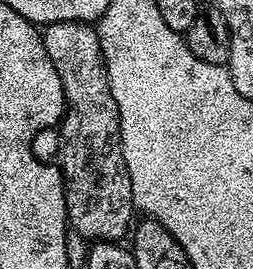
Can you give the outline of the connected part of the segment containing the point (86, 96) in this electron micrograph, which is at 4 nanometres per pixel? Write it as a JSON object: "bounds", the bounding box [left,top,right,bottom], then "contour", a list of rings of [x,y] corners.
{"bounds":[41,20,133,242],"contour":[[[74,20],[73,22],[57,22],[56,24],[46,25],[41,32],[43,45],[49,54],[49,62],[53,62],[53,66],[57,69],[57,78],[61,78],[61,86],[63,87],[63,99],[65,101],[65,111],[61,121],[61,129],[63,128],[63,145],[59,148],[59,157],[57,163],[59,171],[63,174],[63,189],[65,190],[65,206],[67,207],[67,222],[72,229],[75,228],[81,235],[87,239],[87,242],[119,242],[124,238],[123,235],[130,233],[133,228],[133,219],[131,220],[131,212],[133,213],[133,194],[131,193],[131,183],[129,182],[129,170],[125,166],[125,154],[121,150],[121,118],[119,117],[119,107],[117,102],[113,102],[113,94],[109,86],[109,78],[107,77],[107,63],[103,60],[103,51],[101,50],[101,42],[99,41],[98,31],[90,23]]]}

